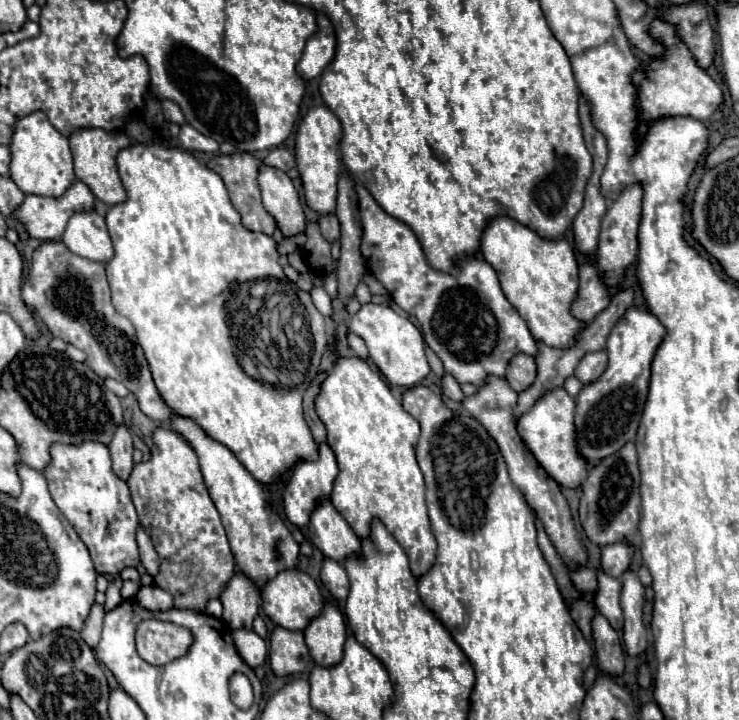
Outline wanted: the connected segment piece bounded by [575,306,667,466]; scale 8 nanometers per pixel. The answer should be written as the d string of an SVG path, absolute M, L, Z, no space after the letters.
M637 306L629 308L613 326L607 340L609 366L605 374L597 382L583 386L583 390L577 396L577 410L575 410L577 446L581 456L585 456L591 466L597 464L601 458L617 452L625 442L635 438L649 392L651 362L665 334L667 330L657 320L657 316L651 314L647 308Z

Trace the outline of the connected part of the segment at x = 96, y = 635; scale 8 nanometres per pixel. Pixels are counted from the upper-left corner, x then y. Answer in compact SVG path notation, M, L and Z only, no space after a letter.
M95 604L93 610L91 610L91 614L89 614L89 618L87 618L87 622L85 622L85 628L83 628L83 632L81 632L83 640L85 640L93 650L97 648L97 644L99 644L99 640L101 640L103 616L105 616L103 606L101 606L101 604Z

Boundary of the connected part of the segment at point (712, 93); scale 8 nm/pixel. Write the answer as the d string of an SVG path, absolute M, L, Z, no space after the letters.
M655 18L649 24L649 36L659 42L665 52L643 62L641 68L633 70L631 82L637 86L637 128L635 140L643 142L647 130L655 120L671 116L689 116L695 120L707 120L723 102L721 86L697 64L689 46L679 38L677 26Z

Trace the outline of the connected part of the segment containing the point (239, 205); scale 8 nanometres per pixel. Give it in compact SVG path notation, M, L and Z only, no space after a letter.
M237 152L237 154L229 154L229 156L223 154L223 156L215 156L207 162L207 168L217 172L223 178L233 206L241 214L243 226L251 232L263 232L263 234L271 236L277 226L275 226L275 220L267 214L267 210L263 208L263 202L261 202L261 188L259 188L259 182L257 182L259 166L261 166L261 160L253 154L249 154L249 152Z

